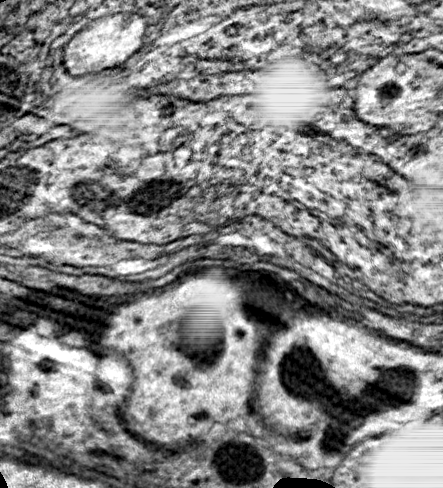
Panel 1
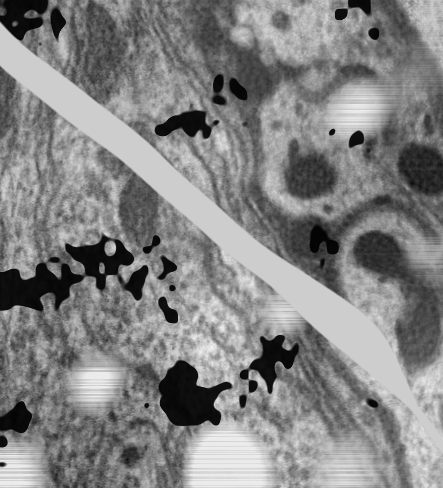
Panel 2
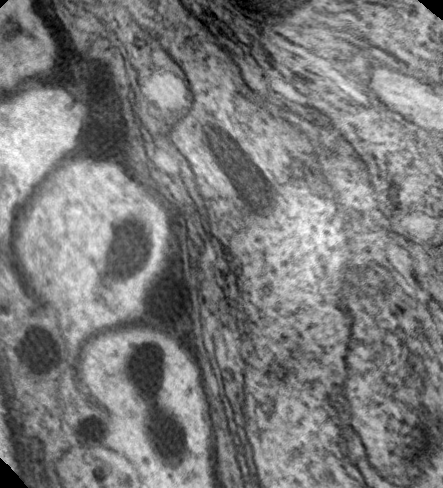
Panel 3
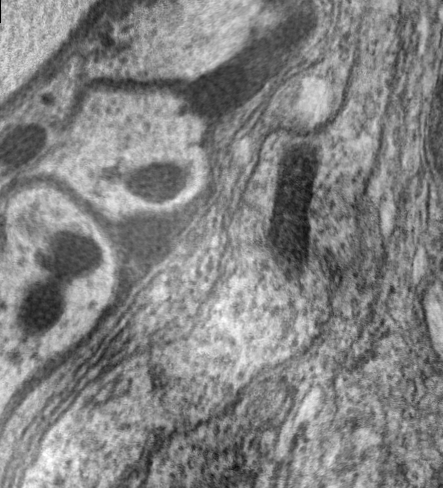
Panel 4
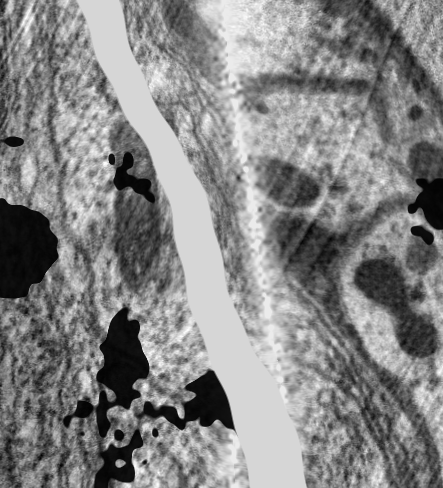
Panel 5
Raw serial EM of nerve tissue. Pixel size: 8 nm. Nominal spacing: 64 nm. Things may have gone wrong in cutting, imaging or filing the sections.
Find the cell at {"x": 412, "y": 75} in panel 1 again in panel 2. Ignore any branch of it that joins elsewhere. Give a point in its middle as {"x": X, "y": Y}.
{"x": 137, "y": 464}

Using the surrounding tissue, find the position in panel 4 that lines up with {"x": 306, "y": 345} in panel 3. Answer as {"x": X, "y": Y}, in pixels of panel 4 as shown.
{"x": 196, "y": 386}

